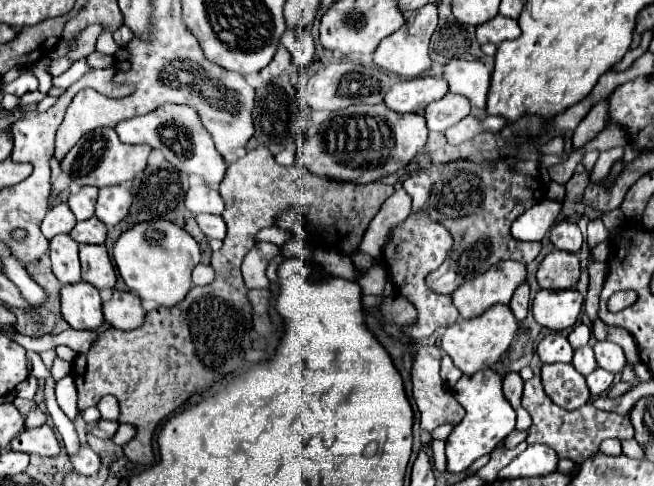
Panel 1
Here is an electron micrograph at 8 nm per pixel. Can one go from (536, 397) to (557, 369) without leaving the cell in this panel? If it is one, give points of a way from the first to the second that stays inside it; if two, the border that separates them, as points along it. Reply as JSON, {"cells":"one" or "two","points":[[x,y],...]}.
{"cells":"two","points":[[540,376],[545,393],[559,407],[572,411],[589,402]]}

